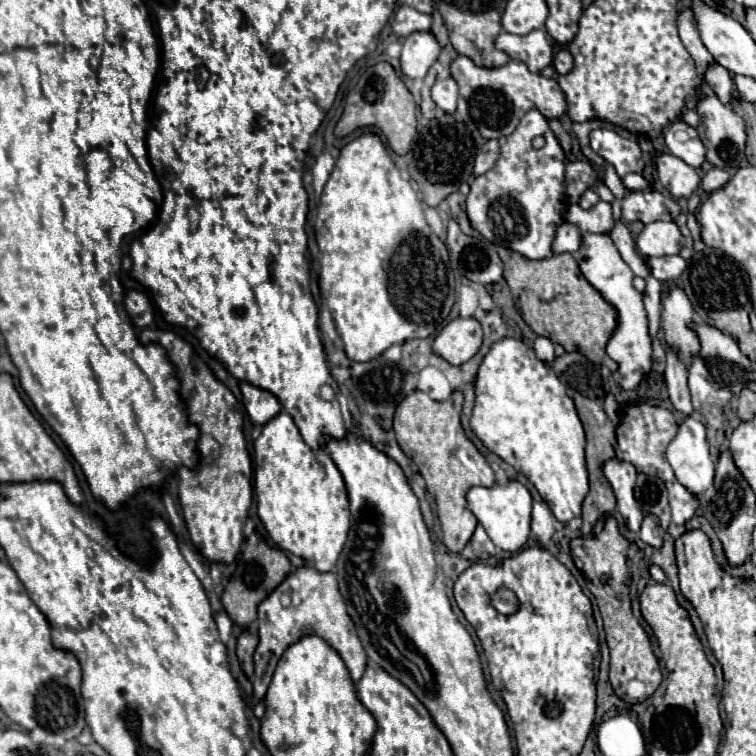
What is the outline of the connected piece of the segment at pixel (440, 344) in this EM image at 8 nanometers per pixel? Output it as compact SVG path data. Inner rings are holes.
M453 319L449 321L441 333L433 341L433 351L443 357L449 365L463 365L469 361L481 347L481 327L471 319Z

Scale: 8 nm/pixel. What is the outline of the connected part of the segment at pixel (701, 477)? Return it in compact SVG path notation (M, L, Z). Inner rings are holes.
M685 417L677 437L667 447L667 461L677 481L691 493L705 493L713 485L715 467L709 455L705 427L695 417Z

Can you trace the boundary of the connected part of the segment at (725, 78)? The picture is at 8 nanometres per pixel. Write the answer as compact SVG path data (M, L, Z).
M711 63L703 75L705 83L715 91L715 95L719 97L721 103L729 103L731 101L731 91L733 91L733 79L731 79L731 73L717 65L717 63Z

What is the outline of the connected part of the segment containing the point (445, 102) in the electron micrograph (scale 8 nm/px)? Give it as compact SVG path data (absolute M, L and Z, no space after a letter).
M447 77L443 81L435 81L435 85L431 89L431 97L441 111L455 113L455 109L457 109L457 87L455 87L455 81L451 77Z

